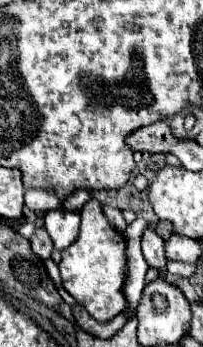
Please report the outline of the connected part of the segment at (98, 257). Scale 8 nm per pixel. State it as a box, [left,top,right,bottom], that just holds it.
[60,198,126,322]

